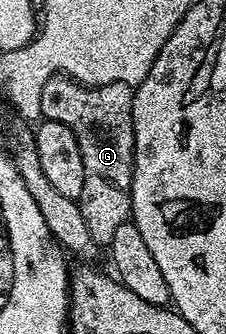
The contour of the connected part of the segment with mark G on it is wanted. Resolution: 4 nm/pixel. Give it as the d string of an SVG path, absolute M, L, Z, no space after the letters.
M54 75L43 83L43 91L37 100L40 116L46 121L63 123L75 135L79 143L79 155L83 155L83 191L79 204L83 219L87 222L87 231L98 247L107 247L111 243L115 230L130 220L131 179L133 178L133 91L134 86L127 83L107 83L106 85L80 85L64 75Z

